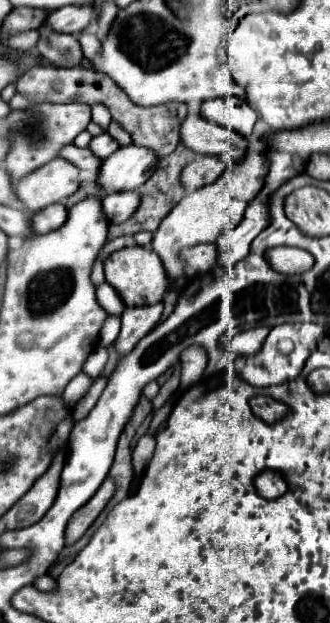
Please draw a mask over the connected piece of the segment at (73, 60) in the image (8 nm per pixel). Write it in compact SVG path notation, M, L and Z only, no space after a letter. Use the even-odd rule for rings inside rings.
M45 25L39 27L39 33L41 33L41 41L37 45L37 51L51 65L65 67L65 69L73 69L73 67L81 65L83 51L81 51L81 43L77 41L77 37L51 31Z

